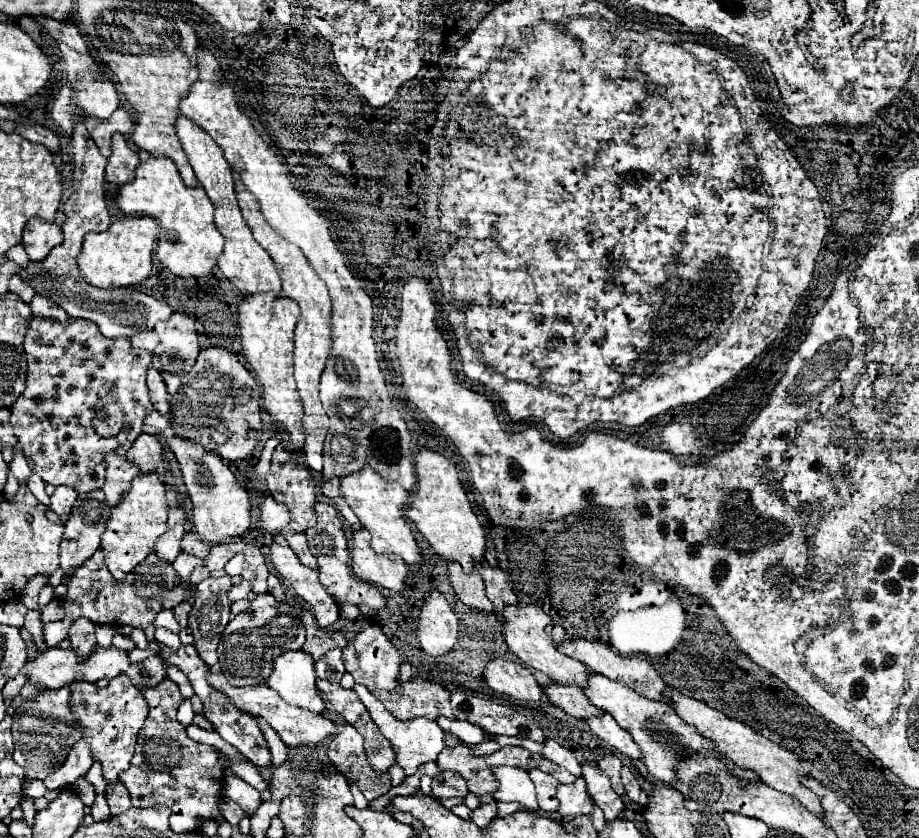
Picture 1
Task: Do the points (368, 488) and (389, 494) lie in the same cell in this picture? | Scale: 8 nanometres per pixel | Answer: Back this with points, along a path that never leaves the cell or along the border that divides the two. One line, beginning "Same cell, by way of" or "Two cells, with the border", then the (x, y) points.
Same cell, by way of (377, 496)

